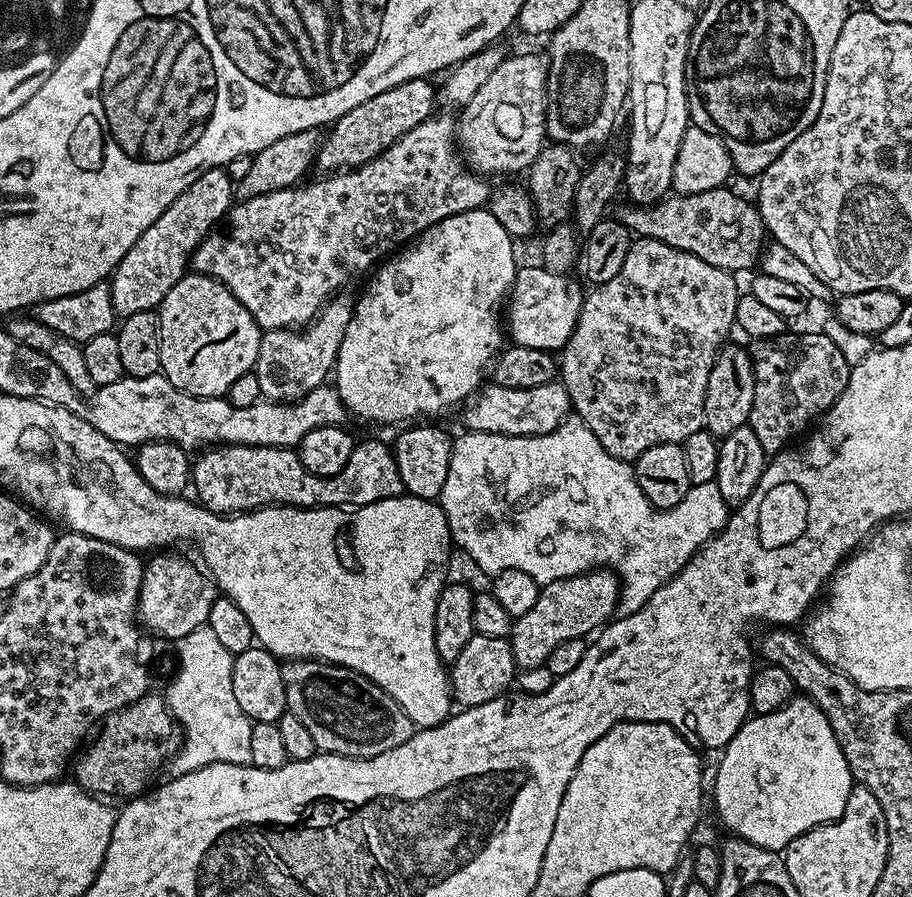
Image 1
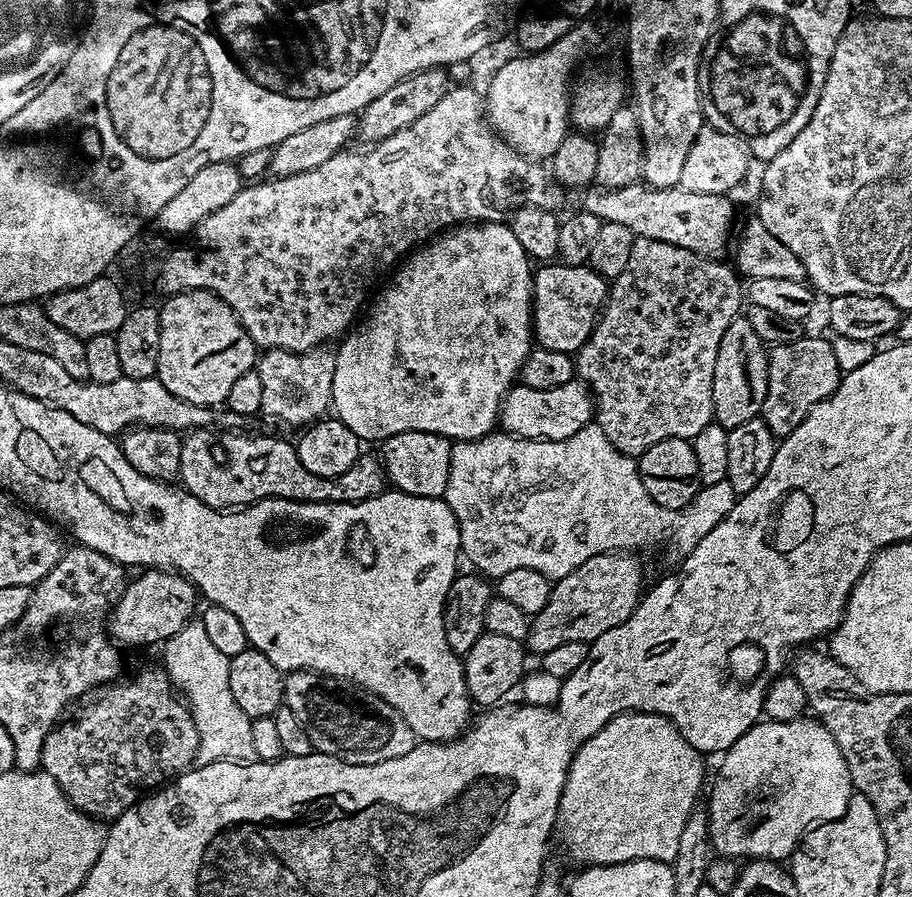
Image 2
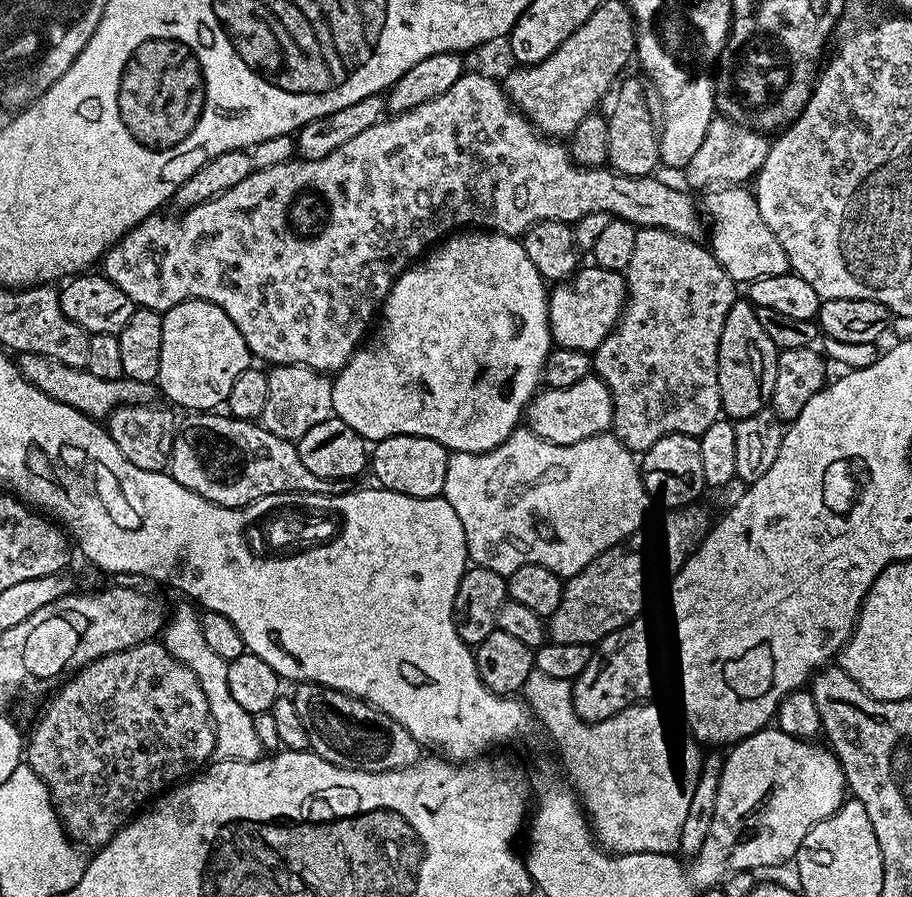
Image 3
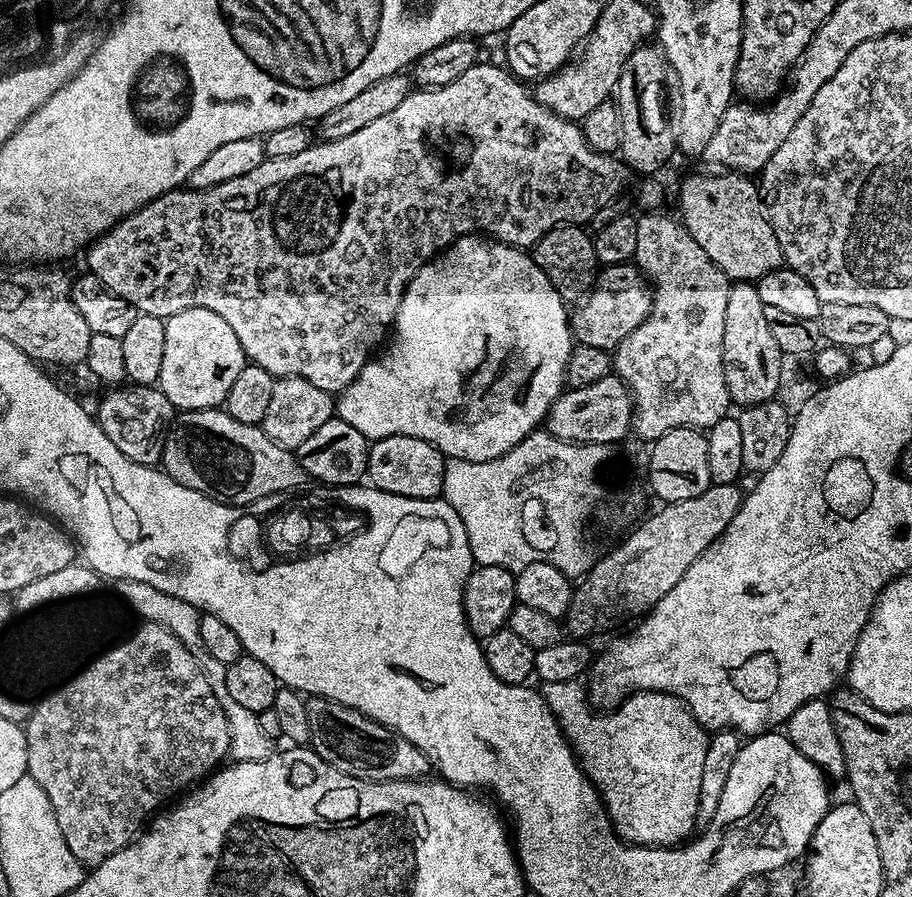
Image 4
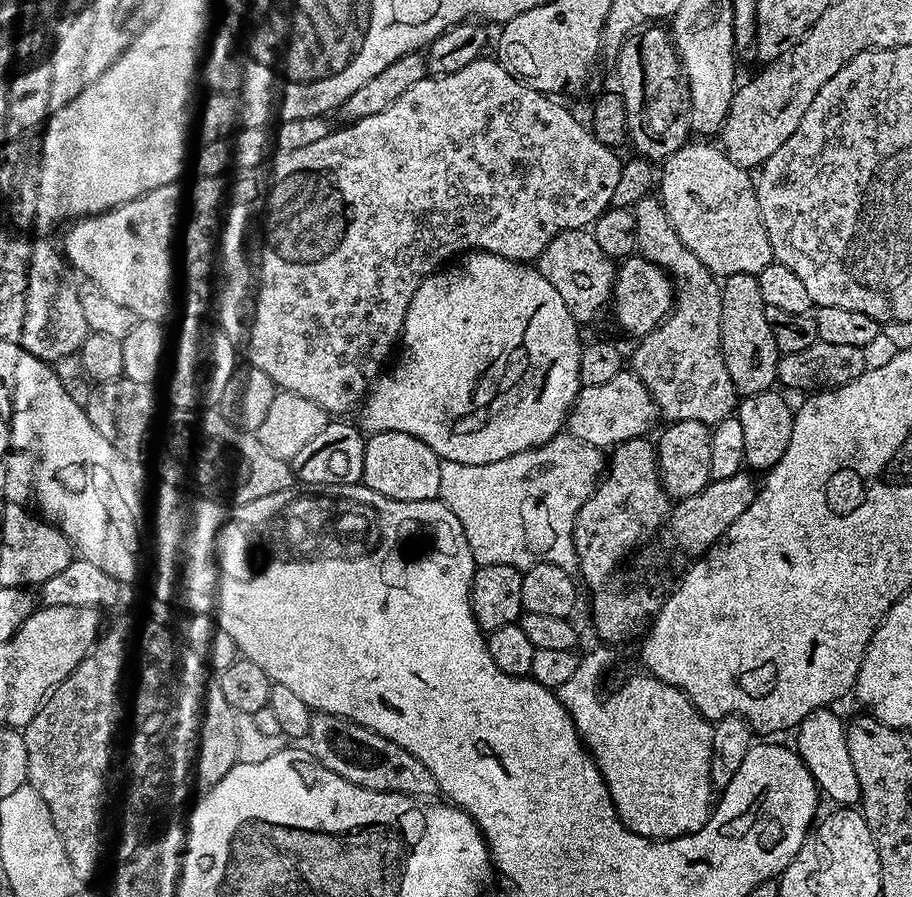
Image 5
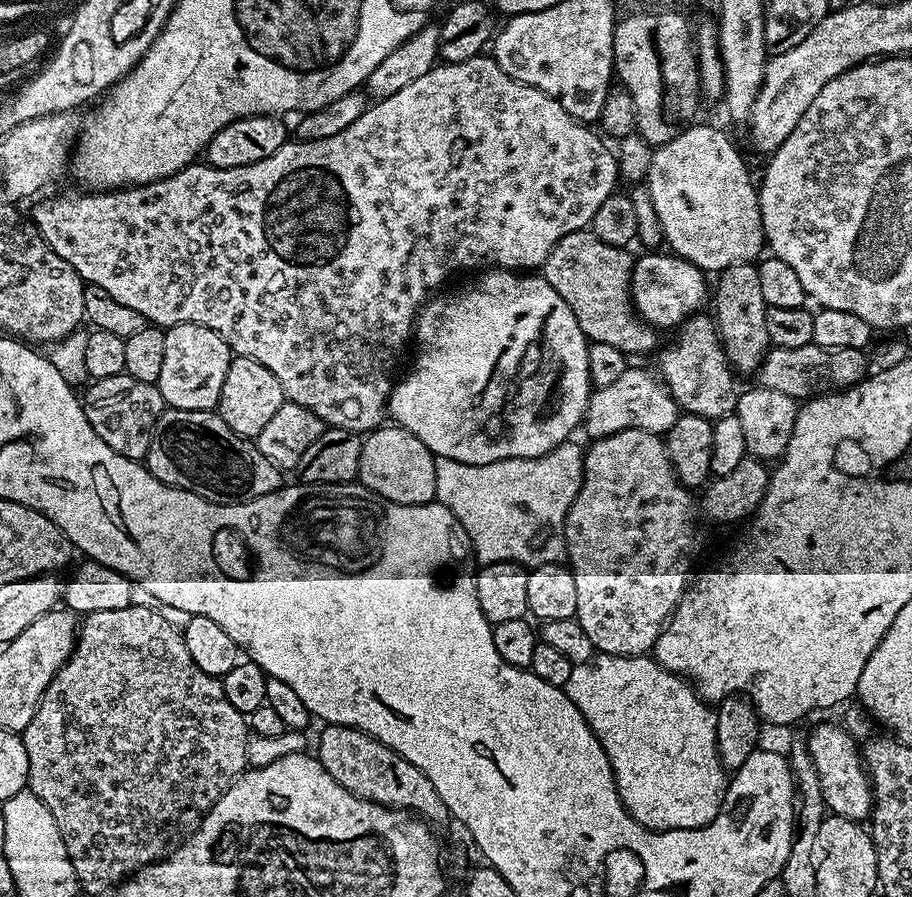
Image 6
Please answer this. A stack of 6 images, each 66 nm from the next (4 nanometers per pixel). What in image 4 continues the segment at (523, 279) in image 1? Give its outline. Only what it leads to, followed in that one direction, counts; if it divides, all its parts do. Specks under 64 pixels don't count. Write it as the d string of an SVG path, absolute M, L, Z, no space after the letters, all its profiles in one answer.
M635 263L603 266L590 291L575 305L576 309L571 309L570 327L575 343L615 350L626 334L632 334L642 324L651 305L652 293Z

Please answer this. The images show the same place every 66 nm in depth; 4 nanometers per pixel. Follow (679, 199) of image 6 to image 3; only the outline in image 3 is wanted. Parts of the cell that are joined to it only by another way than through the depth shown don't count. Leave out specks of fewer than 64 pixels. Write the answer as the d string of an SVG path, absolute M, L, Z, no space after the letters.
M720 186L709 191L702 200L702 212L712 223L712 244L710 251L737 282L751 282L758 278L770 278L774 274L786 274L790 271L786 250L782 250L782 242L774 238L774 230L762 222L762 214L758 210L758 202L751 191L744 186Z

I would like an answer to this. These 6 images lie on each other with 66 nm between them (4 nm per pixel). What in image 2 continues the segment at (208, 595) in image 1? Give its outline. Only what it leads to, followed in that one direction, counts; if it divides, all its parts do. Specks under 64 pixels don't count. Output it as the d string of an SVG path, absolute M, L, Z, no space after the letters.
M150 568L141 571L139 575L137 580L129 579L125 583L123 594L112 605L110 619L107 621L107 624L109 623L107 631L111 639L121 645L156 644L160 646L174 634L178 634L178 630L182 630L182 626L186 626L188 621L193 619L197 611L198 589L184 576L163 568Z

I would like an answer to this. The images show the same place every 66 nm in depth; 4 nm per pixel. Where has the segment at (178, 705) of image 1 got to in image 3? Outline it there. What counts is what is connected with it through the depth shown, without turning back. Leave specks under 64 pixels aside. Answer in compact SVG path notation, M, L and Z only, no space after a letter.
M183 602L176 608L176 613L167 617L162 629L162 643L173 652L182 663L194 670L198 682L202 686L202 694L206 694L206 702L210 706L212 723L216 726L216 760L233 760L234 762L254 762L265 755L262 742L258 742L258 733L254 730L253 713L242 710L234 698L230 698L230 685L226 682L228 661L218 658L206 638L202 635L200 625L201 613L191 603Z

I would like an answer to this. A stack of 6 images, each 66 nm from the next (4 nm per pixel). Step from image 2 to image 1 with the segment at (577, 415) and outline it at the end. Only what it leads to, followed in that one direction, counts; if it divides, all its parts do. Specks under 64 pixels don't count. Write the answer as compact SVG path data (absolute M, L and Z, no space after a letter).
M490 382L479 391L468 397L462 405L464 412L463 427L470 432L489 432L490 434L506 434L507 436L541 436L555 432L560 423L570 416L570 401L564 385L553 382L546 386L530 386L526 390L518 390L514 386L502 386Z

